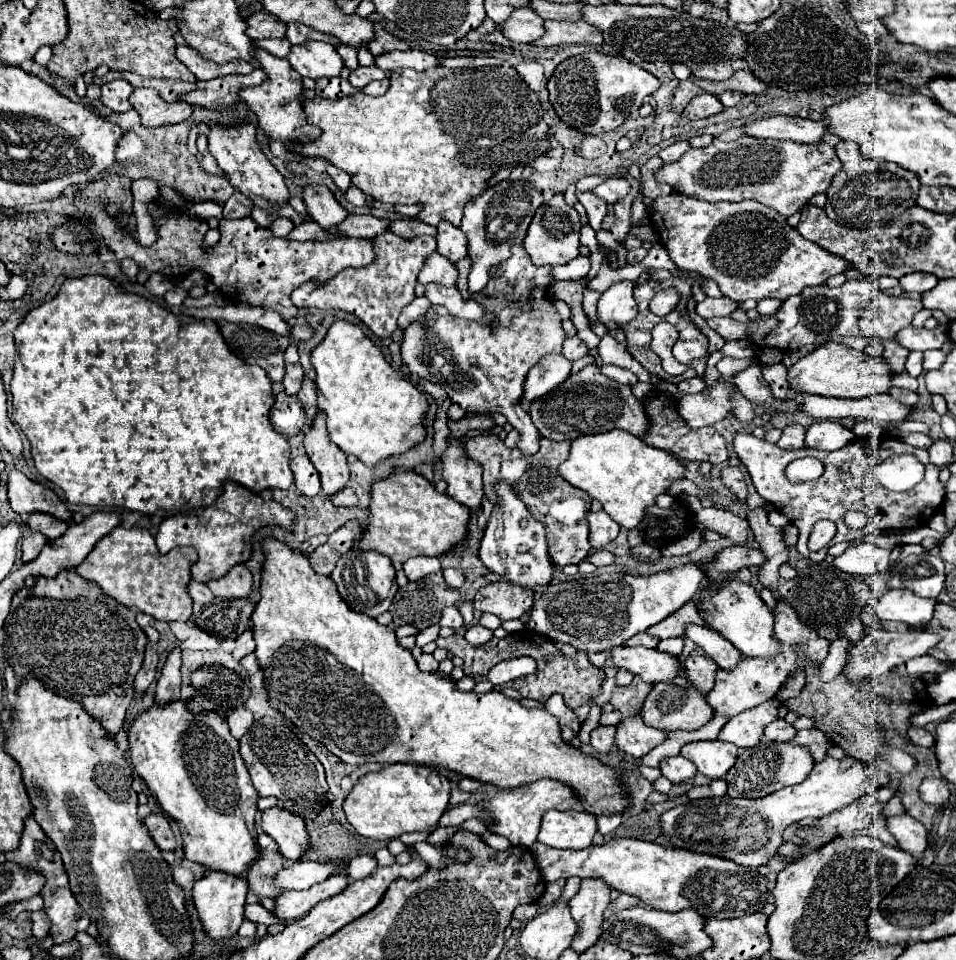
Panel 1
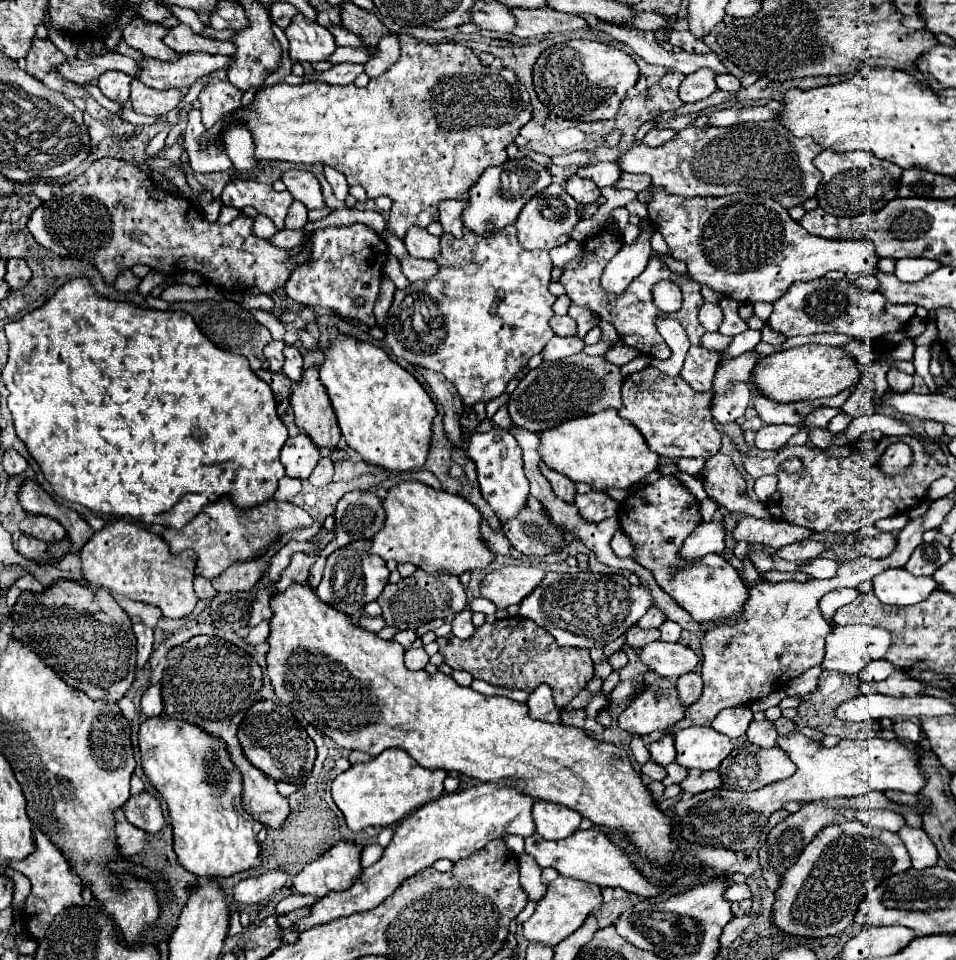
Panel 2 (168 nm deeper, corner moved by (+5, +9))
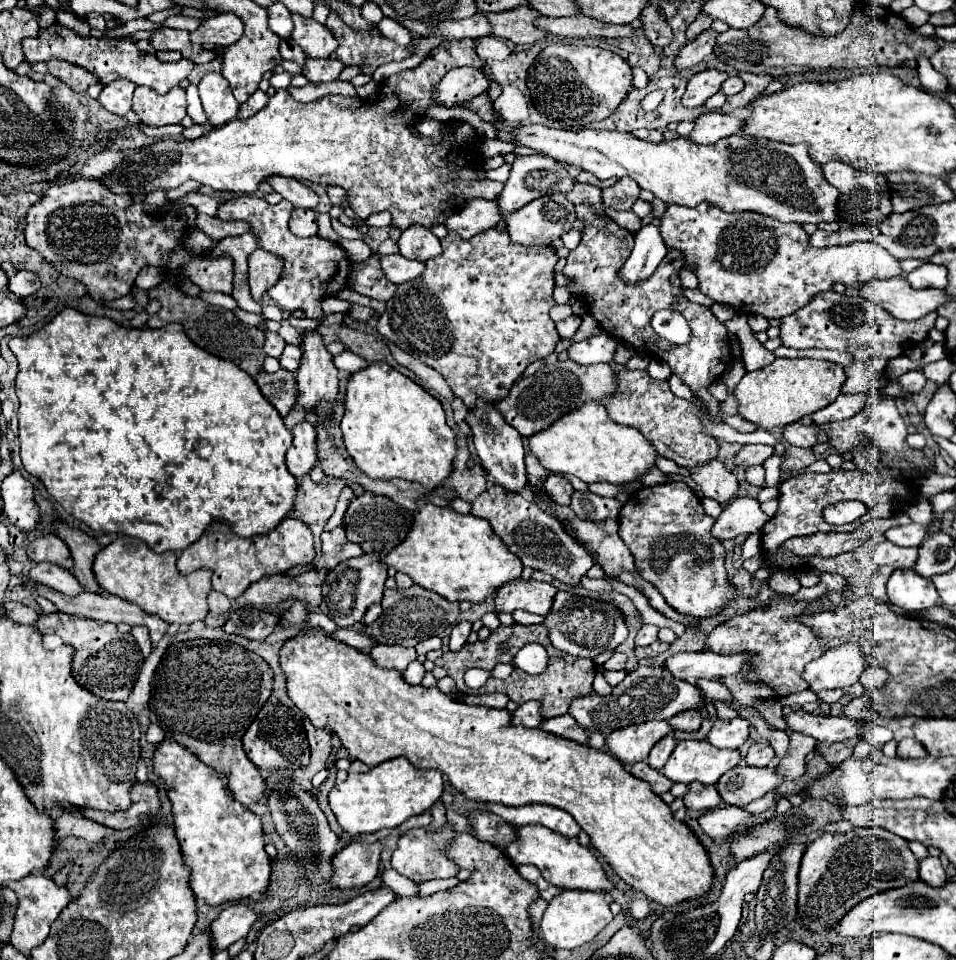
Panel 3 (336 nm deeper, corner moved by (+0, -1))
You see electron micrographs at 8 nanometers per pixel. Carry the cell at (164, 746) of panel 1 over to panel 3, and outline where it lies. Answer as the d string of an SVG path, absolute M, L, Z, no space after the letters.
M166 738L154 752L154 772L166 780L168 798L172 802L172 816L176 826L176 836L182 846L184 862L190 866L190 888L196 898L202 898L210 906L224 902L236 902L250 898L252 894L266 894L270 884L270 858L264 850L264 834L260 816L252 814L240 802L234 800L232 792L226 788L224 780L206 764L202 764L188 748Z

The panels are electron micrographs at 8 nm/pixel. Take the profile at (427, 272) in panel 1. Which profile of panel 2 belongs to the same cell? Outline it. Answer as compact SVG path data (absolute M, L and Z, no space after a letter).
M409 228L407 236L405 236L405 246L407 252L413 258L423 258L423 260L437 260L437 254L441 254L441 246L439 246L439 238L431 236L425 228Z

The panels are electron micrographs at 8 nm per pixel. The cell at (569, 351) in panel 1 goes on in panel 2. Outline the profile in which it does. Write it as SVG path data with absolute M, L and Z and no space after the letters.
M553 316L549 324L557 336L577 336L577 324L569 316Z

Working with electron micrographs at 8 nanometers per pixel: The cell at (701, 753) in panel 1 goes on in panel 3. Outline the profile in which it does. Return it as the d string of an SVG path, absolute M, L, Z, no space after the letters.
M680 740L678 746L674 748L670 760L662 768L662 774L666 778L670 778L672 782L690 784L690 782L698 780L702 784L716 784L724 772L728 772L730 768L738 766L740 758L742 758L742 754L738 750L718 750L706 740Z

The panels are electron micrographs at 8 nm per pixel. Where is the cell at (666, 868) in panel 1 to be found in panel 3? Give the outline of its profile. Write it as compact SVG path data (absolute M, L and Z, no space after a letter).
M516 826L518 828L518 840L514 844L510 844L510 848L506 848L508 858L512 860L514 866L520 864L534 864L540 868L542 876L564 890L596 890L596 892L604 892L610 890L612 884L606 878L600 862L596 860L596 856L592 854L590 848L580 846L578 838L566 838L558 832L552 832L544 826Z

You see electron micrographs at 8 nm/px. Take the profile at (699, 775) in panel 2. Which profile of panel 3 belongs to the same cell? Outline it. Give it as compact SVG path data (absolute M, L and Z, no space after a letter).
M692 782L688 794L684 796L684 804L686 804L688 810L704 812L704 810L710 810L710 808L718 806L720 796L718 796L716 786L706 786L706 784L700 784L700 782Z

